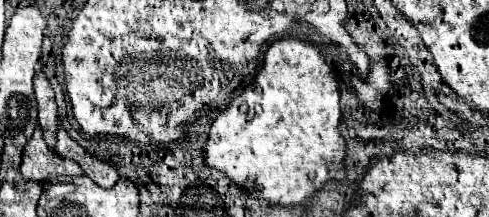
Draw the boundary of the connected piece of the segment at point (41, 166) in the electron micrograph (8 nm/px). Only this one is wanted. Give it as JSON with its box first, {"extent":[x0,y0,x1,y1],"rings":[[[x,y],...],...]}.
{"extent":[20,127,84,183],"rings":[[[36,127],[30,143],[24,147],[20,173],[24,181],[38,183],[52,183],[60,175],[84,175],[78,163],[70,163],[70,159],[58,159],[58,155],[48,149],[40,127]]]}

